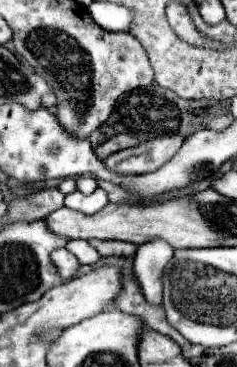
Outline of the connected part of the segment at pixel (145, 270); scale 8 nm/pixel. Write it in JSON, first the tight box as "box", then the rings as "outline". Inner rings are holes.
{"box":[134,238,174,306],"outline":[[[154,238],[138,246],[138,252],[134,256],[134,274],[140,280],[140,286],[144,290],[144,296],[148,304],[160,306],[162,304],[162,270],[172,258],[174,248],[162,240]]]}

